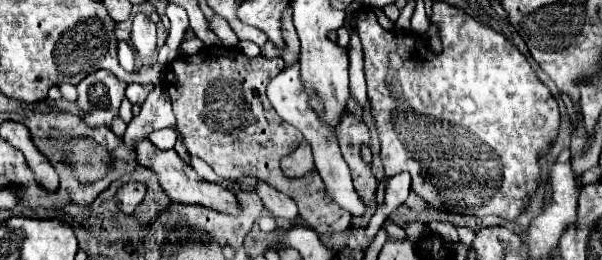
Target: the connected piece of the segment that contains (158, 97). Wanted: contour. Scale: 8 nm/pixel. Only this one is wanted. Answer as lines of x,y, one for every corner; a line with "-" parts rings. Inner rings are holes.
156,85
152,93
146,97
140,115
128,123
128,129
124,133
124,143
136,149
136,143
148,137
152,131
174,125
176,125
176,117
172,111
172,103
168,101
168,93
164,93
162,85

